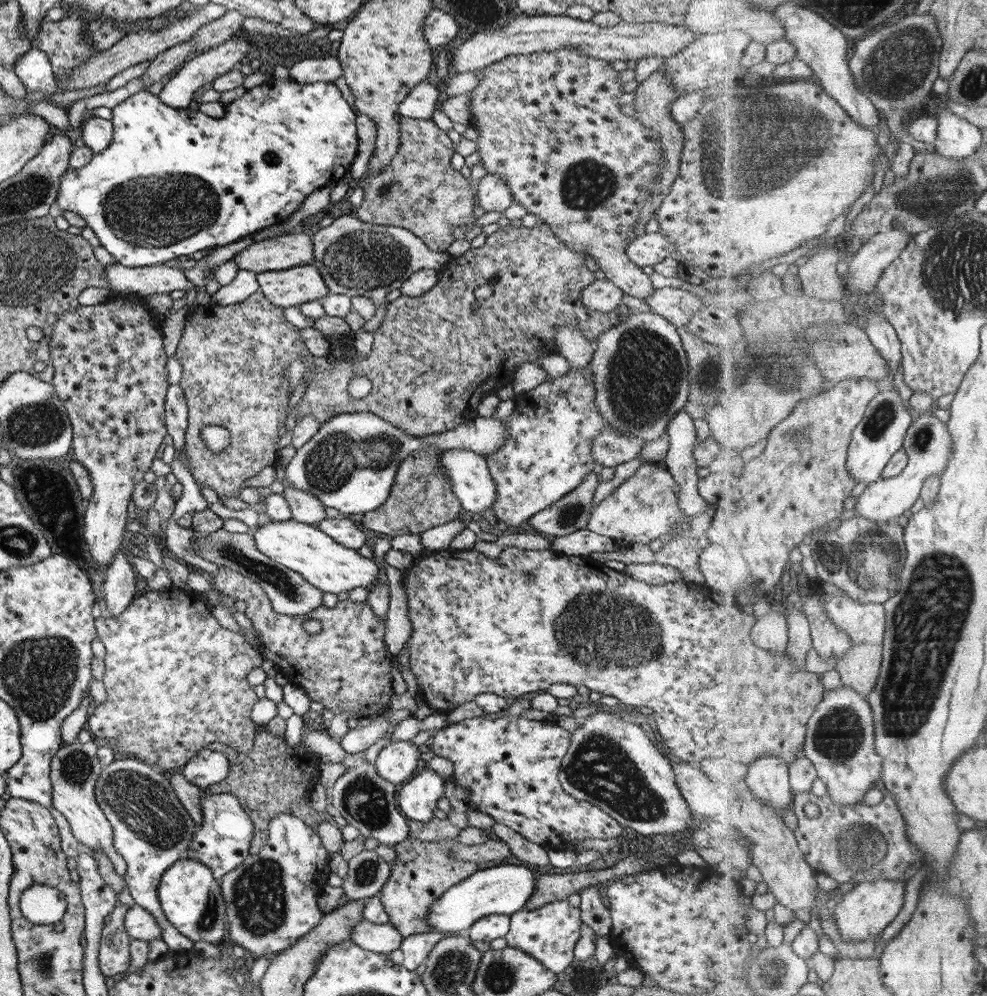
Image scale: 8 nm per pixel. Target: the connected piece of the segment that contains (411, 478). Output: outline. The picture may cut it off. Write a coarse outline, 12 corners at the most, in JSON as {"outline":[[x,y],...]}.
{"outline":[[438,456],[397,467],[361,524],[392,537],[453,521],[462,506]]}

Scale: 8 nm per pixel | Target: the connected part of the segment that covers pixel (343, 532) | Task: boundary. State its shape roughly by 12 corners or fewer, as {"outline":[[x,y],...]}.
{"outline":[[345,516],[325,518],[316,528],[357,551],[365,534]]}

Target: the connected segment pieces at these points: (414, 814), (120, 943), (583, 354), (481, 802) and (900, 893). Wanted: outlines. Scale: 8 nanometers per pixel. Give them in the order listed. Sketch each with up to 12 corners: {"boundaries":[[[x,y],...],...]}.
{"boundaries":[[[422,769],[399,790],[399,812],[428,821],[444,781]],[[116,901],[100,932],[97,960],[104,977],[131,969],[131,938],[122,923],[126,909]],[[575,325],[559,327],[554,343],[569,366],[589,363],[595,342]],[[516,714],[435,730],[468,806],[531,843],[624,829],[569,796],[570,733]],[[907,880],[863,881],[834,905],[845,941],[881,934],[905,904]]]}

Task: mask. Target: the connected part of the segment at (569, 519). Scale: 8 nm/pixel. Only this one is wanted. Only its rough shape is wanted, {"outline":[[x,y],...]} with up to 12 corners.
{"outline":[[594,468],[577,488],[528,518],[540,535],[567,536],[586,528]]}

